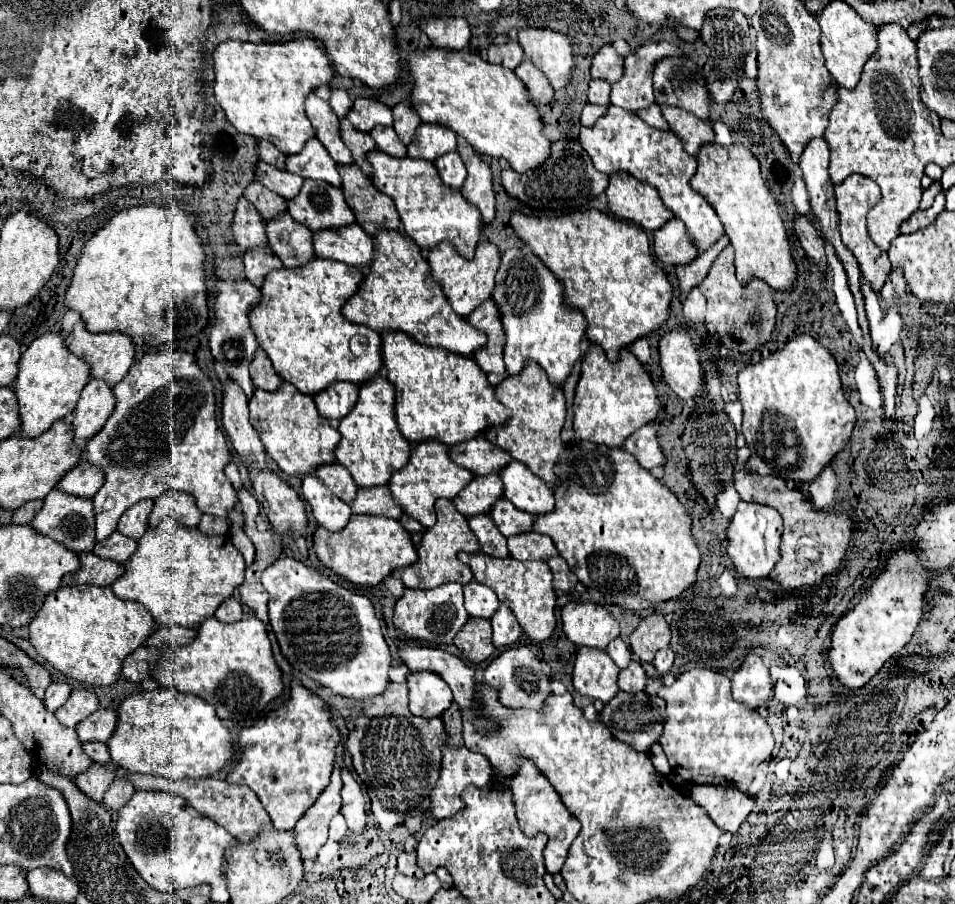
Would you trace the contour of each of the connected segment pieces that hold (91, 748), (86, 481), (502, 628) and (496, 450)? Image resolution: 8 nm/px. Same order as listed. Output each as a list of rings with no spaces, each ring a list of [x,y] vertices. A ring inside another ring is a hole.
[[[84,742],[82,744],[84,748],[84,754],[90,756],[94,762],[98,764],[104,764],[110,760],[110,754],[108,754],[108,746],[106,744],[100,744],[100,742]]]
[[[82,460],[74,470],[70,470],[58,482],[56,488],[64,490],[68,494],[74,494],[74,496],[92,498],[92,494],[96,494],[104,482],[106,482],[104,472],[100,468],[96,468],[94,464],[90,464],[88,460]]]
[[[504,604],[496,610],[496,614],[490,618],[490,622],[494,628],[492,640],[494,640],[496,648],[504,648],[504,646],[514,644],[522,634],[520,624],[516,622],[512,610],[508,610],[508,606],[504,606]]]
[[[482,434],[472,440],[454,444],[450,448],[450,458],[474,474],[500,474],[500,470],[512,462],[508,452],[500,450],[500,446],[492,444]]]

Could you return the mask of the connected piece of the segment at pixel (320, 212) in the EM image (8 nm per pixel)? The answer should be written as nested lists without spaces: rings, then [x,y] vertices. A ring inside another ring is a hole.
[[[304,180],[300,194],[288,200],[290,216],[312,232],[350,226],[356,222],[344,194],[334,186],[316,180]],[[326,186],[326,188],[324,188]]]

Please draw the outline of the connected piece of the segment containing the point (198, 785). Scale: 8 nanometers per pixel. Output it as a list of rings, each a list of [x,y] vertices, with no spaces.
[[[118,772],[118,776],[132,778],[132,784],[134,784],[136,790],[166,790],[166,792],[176,792],[176,794],[184,796],[200,814],[216,820],[238,842],[252,842],[252,838],[260,830],[260,826],[272,824],[268,820],[268,814],[262,808],[260,800],[246,786],[234,786],[234,784],[228,784],[226,780],[218,780],[218,778],[200,778],[200,780],[188,780],[186,778],[186,780],[174,782],[174,780],[166,780],[166,778],[160,778],[160,776],[146,776],[146,774],[140,776],[140,774],[128,774],[128,772]]]

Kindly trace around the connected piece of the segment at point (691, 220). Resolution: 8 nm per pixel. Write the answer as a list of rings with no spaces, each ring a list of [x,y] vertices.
[[[610,106],[606,114],[602,114],[594,126],[580,128],[580,144],[586,150],[586,154],[592,158],[592,164],[596,170],[604,174],[616,174],[626,172],[640,182],[646,182],[654,186],[660,192],[662,202],[674,212],[676,218],[680,218],[686,224],[686,230],[690,238],[694,240],[700,254],[724,234],[722,222],[716,214],[716,210],[708,204],[708,200],[698,194],[690,186],[690,178],[696,174],[696,158],[690,156],[682,142],[676,138],[672,130],[656,130],[648,126],[644,120],[640,120],[634,112],[622,110],[618,106]]]

